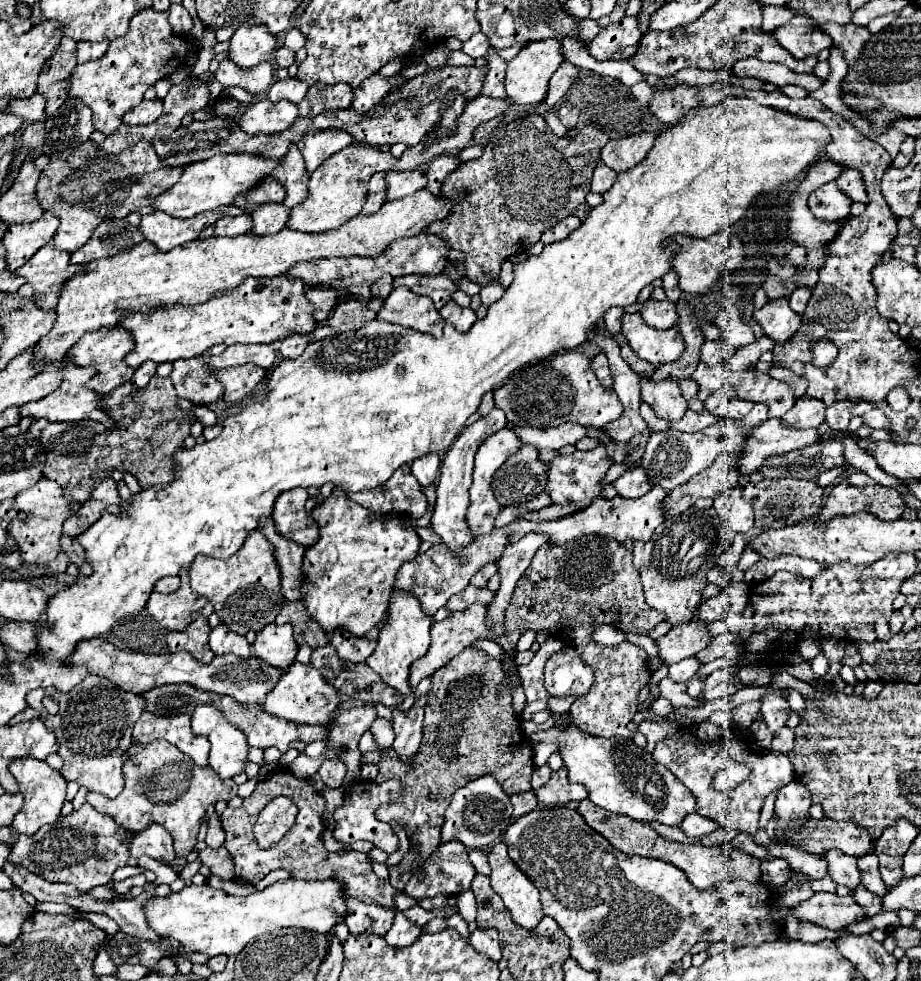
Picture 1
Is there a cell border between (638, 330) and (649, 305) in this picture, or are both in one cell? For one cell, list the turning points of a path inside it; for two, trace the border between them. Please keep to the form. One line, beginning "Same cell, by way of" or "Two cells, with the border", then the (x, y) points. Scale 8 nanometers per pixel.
Two cells, with the border (640, 312), (642, 319), (649, 326), (661, 330), (666, 330), (670, 327), (679, 324)

